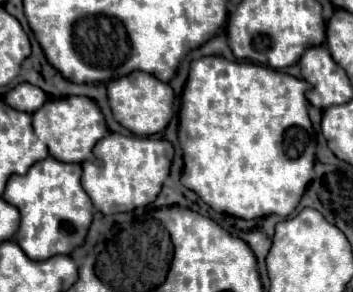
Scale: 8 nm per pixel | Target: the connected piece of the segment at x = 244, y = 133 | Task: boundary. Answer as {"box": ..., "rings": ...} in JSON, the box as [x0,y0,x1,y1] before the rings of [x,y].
{"box":[179,56,317,220],"rings":[[[223,56],[193,60],[179,110],[179,144],[185,160],[181,184],[193,190],[215,212],[243,220],[269,214],[289,216],[313,180],[317,140],[307,116],[305,92],[309,88],[303,80],[249,62],[231,62]]]}

